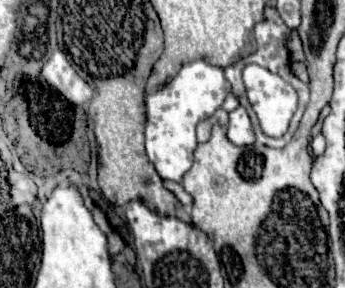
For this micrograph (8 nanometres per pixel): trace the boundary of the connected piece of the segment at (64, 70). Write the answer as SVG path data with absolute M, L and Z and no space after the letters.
M56 49L44 63L42 79L74 105L82 105L92 99L92 87L74 71L62 49Z

